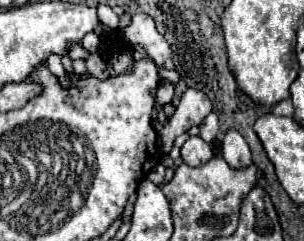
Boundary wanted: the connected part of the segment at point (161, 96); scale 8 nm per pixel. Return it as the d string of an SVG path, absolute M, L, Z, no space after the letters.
M171 83L161 84L156 94L157 109L162 110L164 105L171 104L173 96L174 86Z

